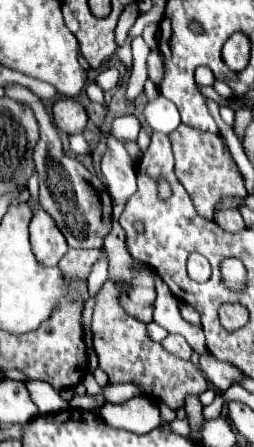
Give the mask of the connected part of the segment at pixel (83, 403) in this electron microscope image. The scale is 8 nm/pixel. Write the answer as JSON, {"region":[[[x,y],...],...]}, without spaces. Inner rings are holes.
{"region":[[[74,395],[74,399],[70,401],[70,407],[78,407],[78,409],[98,409],[106,403],[104,395]]]}

